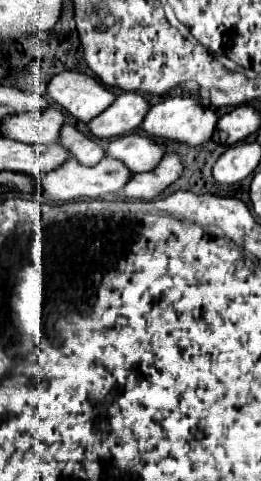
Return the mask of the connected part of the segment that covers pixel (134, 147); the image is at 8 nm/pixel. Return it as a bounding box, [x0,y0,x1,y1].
[107,135,169,173]

